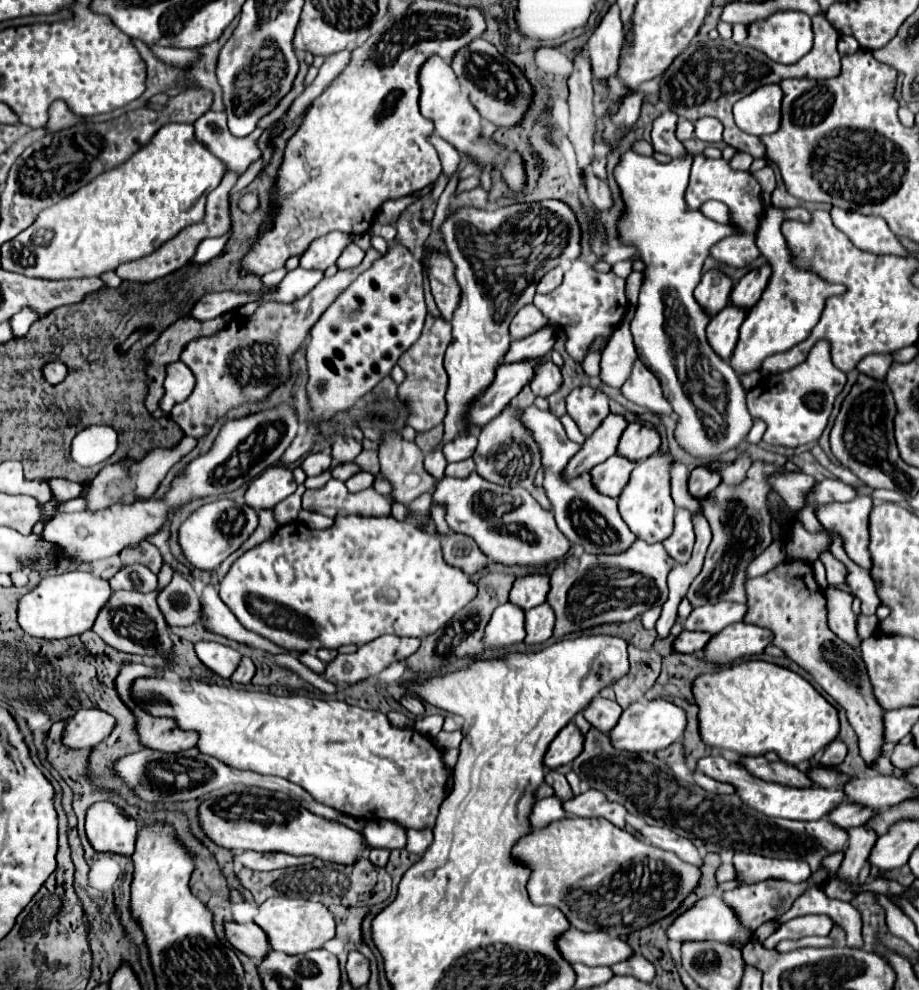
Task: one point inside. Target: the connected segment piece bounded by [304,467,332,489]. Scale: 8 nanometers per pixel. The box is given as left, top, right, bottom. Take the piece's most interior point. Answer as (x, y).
(319, 481)

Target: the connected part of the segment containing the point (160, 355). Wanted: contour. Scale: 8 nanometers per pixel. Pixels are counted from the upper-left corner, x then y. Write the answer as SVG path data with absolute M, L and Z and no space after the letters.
M223 314L219 318L199 322L193 318L181 318L175 324L171 324L155 344L149 346L149 390L145 396L145 406L149 412L155 412L159 408L157 402L161 402L165 390L165 366L179 360L181 350L199 336L211 336L217 330L221 330L229 322L231 314Z

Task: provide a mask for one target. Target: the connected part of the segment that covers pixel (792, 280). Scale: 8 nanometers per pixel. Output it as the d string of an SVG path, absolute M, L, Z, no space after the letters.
M773 204L767 206L763 212L759 234L757 234L757 246L759 246L761 254L767 258L767 262L771 264L771 280L769 280L761 300L747 312L747 318L741 324L739 342L729 360L731 368L735 368L735 372L739 376L759 370L767 356L791 350L795 344L803 342L811 334L815 324L819 322L819 316L821 316L827 296L845 292L845 286L827 284L825 280L817 278L815 274L799 270L791 264L789 254L787 254L789 250L787 250L785 238L781 234L781 224L785 220L809 222L811 216L805 208L775 208Z

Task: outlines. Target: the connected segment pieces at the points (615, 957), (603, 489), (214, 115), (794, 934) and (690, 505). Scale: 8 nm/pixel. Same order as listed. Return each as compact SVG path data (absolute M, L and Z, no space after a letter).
M577 928L563 932L557 946L569 962L581 962L587 966L613 966L635 954L621 938L611 938L607 932L579 932Z
M615 454L591 470L591 484L595 484L595 490L599 494L617 498L621 494L623 486L627 484L633 466L635 466L633 462Z
M205 112L199 120L195 120L195 138L217 156L223 166L225 174L237 172L243 176L253 162L259 160L261 150L257 148L257 134L255 132L237 138L227 128L227 114L225 112Z
M808 914L793 918L779 926L777 932L773 932L763 944L767 948L775 948L781 940L799 940L803 936L827 936L833 928L833 920L827 915Z
M675 460L671 464L671 494L673 494L673 500L681 508L687 508L687 510L693 510L693 512L701 512L699 510L699 502L695 502L695 498L691 498L687 494L687 476L689 476L687 466L683 462Z

